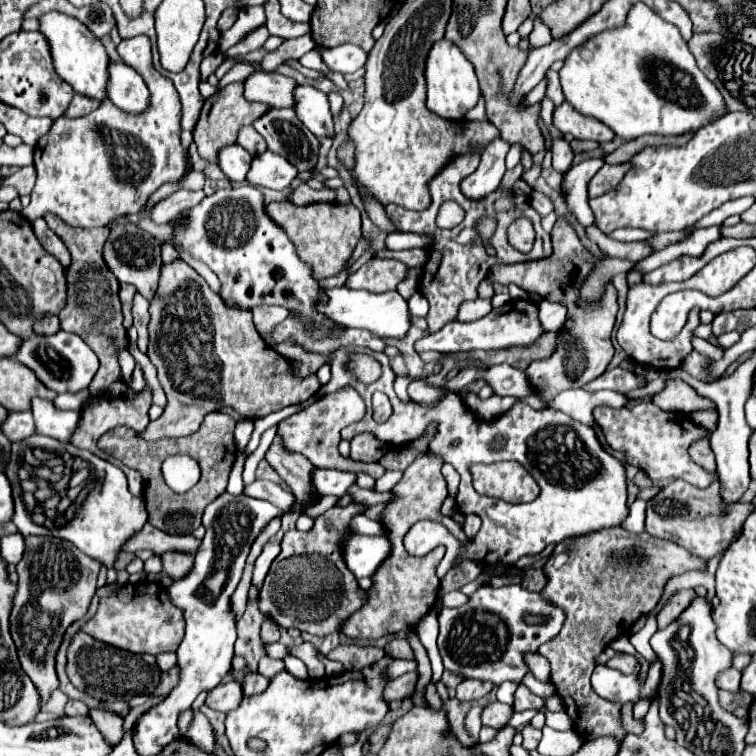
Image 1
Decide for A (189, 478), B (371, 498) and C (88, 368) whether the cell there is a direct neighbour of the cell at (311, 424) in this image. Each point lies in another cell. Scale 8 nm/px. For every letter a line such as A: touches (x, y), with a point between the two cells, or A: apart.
A: apart
B: apart
C: apart

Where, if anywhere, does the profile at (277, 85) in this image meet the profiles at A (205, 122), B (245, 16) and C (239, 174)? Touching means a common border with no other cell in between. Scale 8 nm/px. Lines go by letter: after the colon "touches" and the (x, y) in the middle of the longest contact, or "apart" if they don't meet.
A: touches (253, 101)
B: apart
C: apart

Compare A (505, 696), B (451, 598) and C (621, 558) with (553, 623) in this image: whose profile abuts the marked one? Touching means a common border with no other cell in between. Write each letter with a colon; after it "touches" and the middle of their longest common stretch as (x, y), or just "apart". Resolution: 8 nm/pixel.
A: touches (508, 680)
B: touches (457, 606)
C: touches (563, 620)

